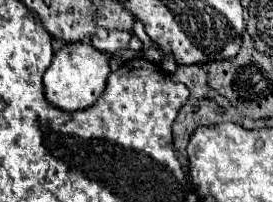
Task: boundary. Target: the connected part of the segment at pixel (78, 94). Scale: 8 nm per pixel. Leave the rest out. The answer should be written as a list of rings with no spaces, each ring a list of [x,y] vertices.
[[[75,41],[67,43],[61,47],[53,63],[43,75],[43,85],[45,85],[45,97],[59,109],[63,111],[79,111],[89,105],[93,105],[101,93],[105,91],[107,77],[111,75],[109,69],[109,55],[105,51],[99,51],[91,45],[91,41]]]

